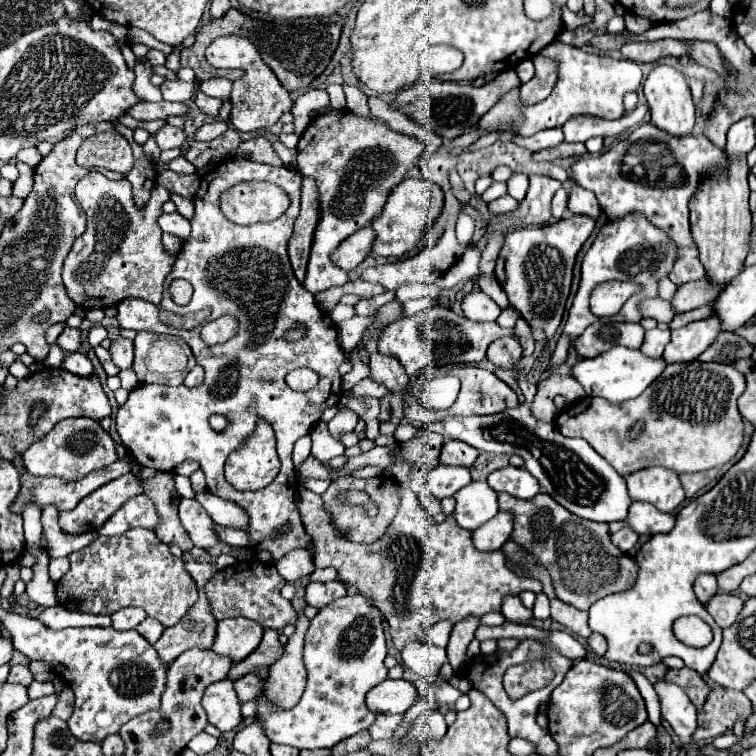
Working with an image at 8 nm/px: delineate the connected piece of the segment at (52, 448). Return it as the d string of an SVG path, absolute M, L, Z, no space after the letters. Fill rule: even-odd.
M65 419L59 421L43 439L33 443L25 453L23 453L23 463L25 469L31 475L39 477L59 477L65 481L77 481L89 475L95 469L103 469L117 461L115 453L115 443L109 433L101 429L97 421L91 419Z

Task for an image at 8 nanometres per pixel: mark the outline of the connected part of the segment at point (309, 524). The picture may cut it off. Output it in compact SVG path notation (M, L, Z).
M399 485L399 497L401 497L401 509L389 529L377 539L373 545L357 545L349 543L345 537L337 537L333 529L321 529L321 497L313 491L299 487L297 491L297 509L301 513L303 525L307 533L313 535L317 553L315 553L315 567L335 567L339 573L339 581L351 583L357 587L357 591L365 591L371 599L375 599L377 607L383 611L389 627L393 645L401 651L407 641L427 641L425 631L439 623L439 621L451 621L459 623L467 617L483 617L489 611L501 611L501 603L507 595L519 595L521 591L533 591L541 593L543 587L537 579L529 577L517 577L509 569L505 569L503 553L501 551L479 551L475 549L471 541L471 531L457 525L457 521L449 515L443 523L433 523L433 519L425 513L425 509L419 505L417 495L405 487Z

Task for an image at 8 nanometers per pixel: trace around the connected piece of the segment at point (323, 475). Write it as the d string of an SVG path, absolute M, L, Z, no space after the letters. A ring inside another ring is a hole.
M313 455L305 459L301 467L297 467L297 471L301 479L331 479L331 473L327 471L327 467L323 467Z

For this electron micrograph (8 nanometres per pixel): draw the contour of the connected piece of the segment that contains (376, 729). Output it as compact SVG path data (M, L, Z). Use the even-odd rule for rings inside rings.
M379 715L375 719L375 723L369 727L371 737L373 739L385 739L385 737L389 739L395 733L395 729L401 725L401 719L403 719L403 715Z

